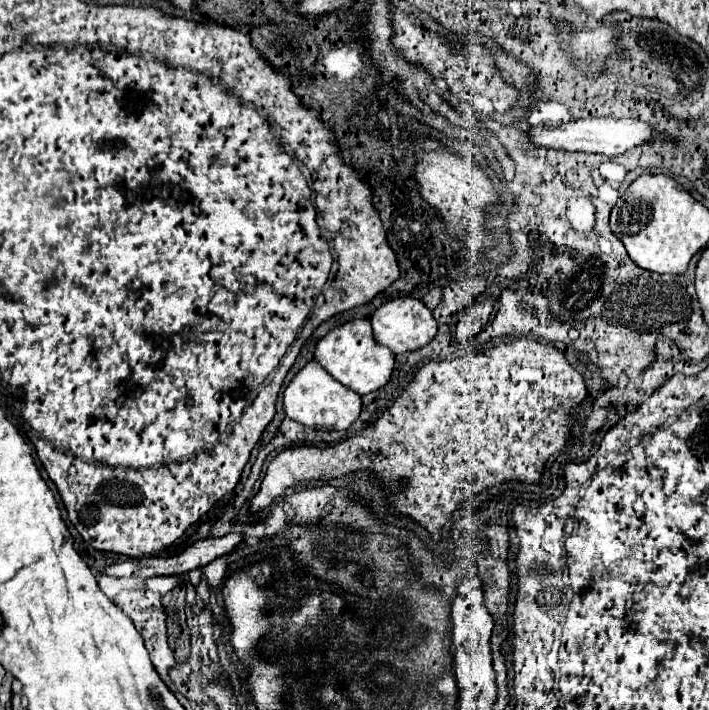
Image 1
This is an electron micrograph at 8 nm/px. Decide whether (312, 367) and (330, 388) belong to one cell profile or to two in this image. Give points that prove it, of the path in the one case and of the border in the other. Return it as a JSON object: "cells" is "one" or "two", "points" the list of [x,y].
{"cells":"one","points":[[320,378]]}

